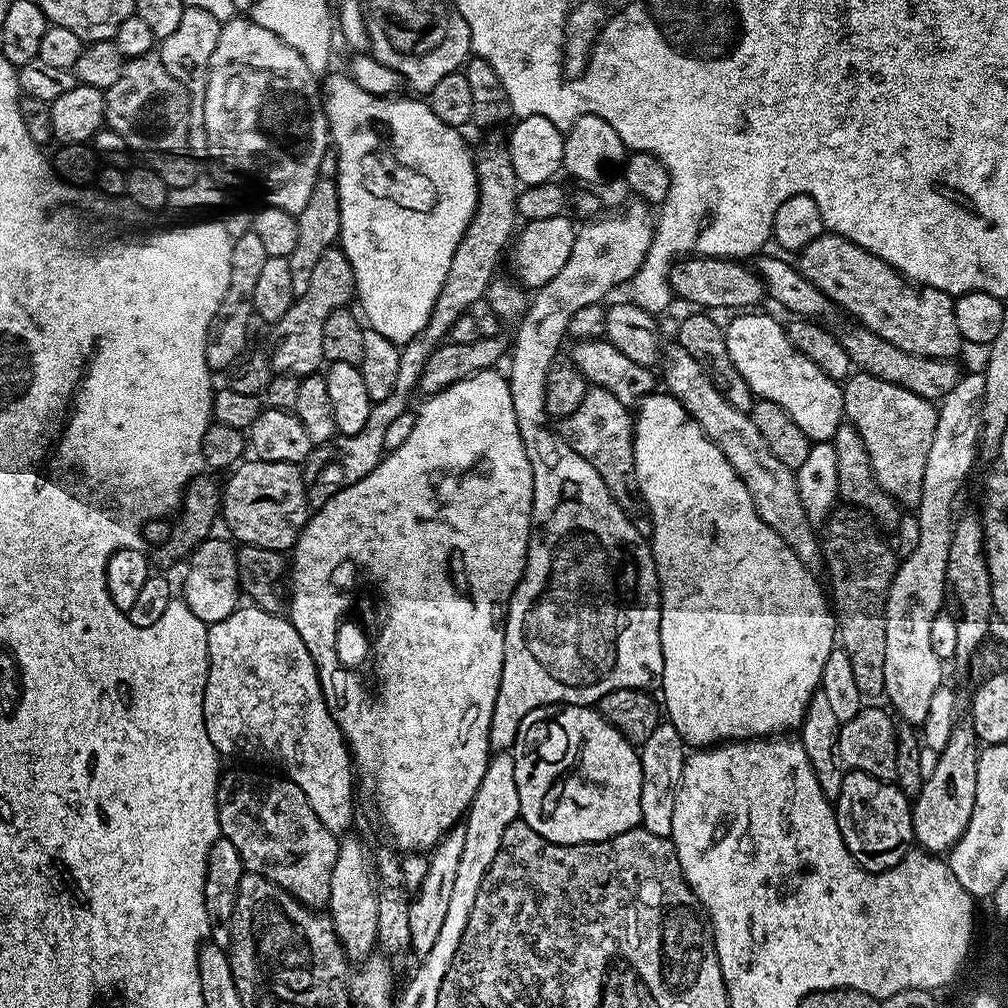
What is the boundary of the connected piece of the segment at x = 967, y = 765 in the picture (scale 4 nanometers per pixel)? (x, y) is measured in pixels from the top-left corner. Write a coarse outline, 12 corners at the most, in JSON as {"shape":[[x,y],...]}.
{"shape":[[957,719],[911,801],[912,835],[944,854],[974,811],[981,749]]}

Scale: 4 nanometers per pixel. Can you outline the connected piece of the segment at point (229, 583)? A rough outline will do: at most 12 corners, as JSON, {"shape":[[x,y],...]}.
{"shape":[[209,538],[187,557],[182,598],[203,624],[242,600],[237,545]]}

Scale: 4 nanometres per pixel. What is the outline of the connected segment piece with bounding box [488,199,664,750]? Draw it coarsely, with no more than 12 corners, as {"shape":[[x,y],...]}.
{"shape":[[633,199],[576,230],[506,372],[534,478],[488,747],[530,710],[662,678],[652,545],[544,425],[570,318],[652,245]]}

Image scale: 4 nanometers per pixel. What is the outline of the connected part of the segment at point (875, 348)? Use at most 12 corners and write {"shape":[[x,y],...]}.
{"shape":[[859,322],[838,335],[859,371],[939,402],[955,359],[906,354]]}

